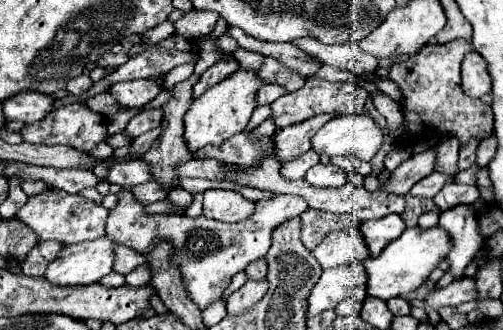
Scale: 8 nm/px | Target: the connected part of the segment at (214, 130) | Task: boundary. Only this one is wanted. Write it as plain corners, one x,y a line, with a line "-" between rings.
235,71
227,81
221,81
219,85
213,85
211,89
207,89
199,99
195,99
189,107
189,111
185,113
185,145
189,149
189,153
197,153
201,149
205,149
207,145
219,147
223,141
227,141
229,137
233,137
235,133
241,133
255,107
255,93
263,83
257,79
255,71

